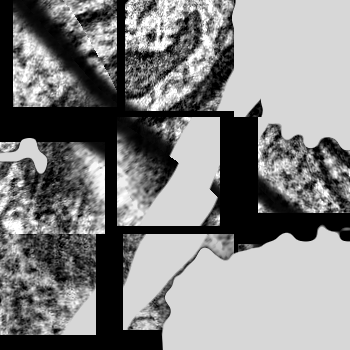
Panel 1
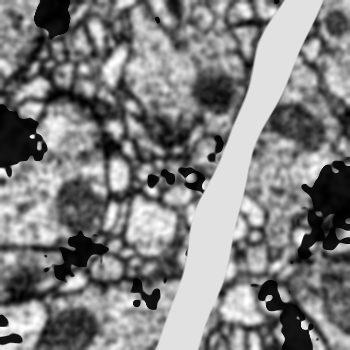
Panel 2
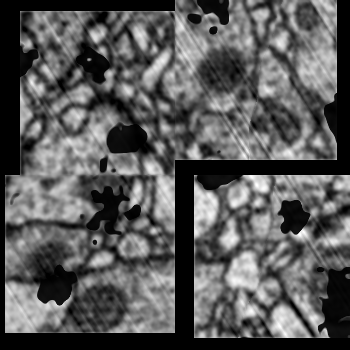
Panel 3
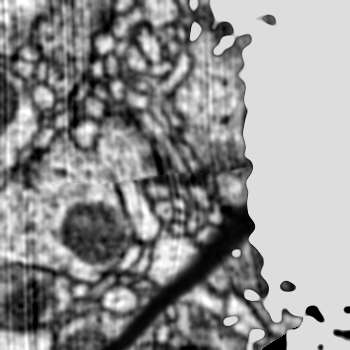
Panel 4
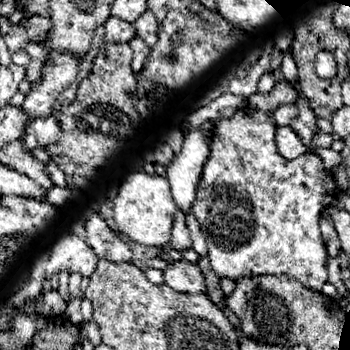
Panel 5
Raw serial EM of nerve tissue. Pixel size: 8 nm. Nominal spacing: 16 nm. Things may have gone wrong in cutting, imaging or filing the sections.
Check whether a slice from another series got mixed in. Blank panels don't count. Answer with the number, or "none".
1

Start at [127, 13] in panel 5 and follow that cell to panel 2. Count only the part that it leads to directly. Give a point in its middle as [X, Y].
[267, 11]

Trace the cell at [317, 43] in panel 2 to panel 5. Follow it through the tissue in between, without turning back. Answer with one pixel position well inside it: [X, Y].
[118, 31]

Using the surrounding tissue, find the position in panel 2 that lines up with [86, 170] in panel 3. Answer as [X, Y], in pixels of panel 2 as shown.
[46, 166]

